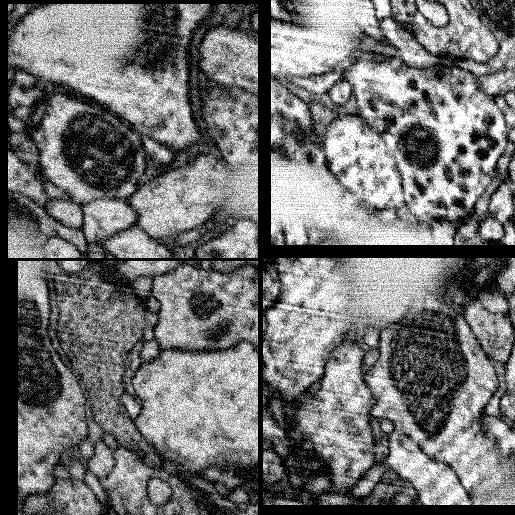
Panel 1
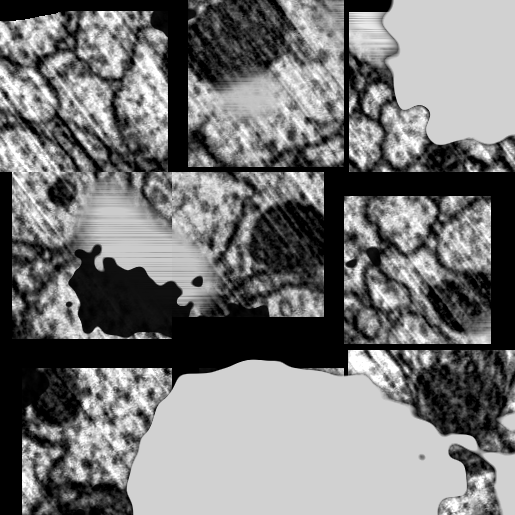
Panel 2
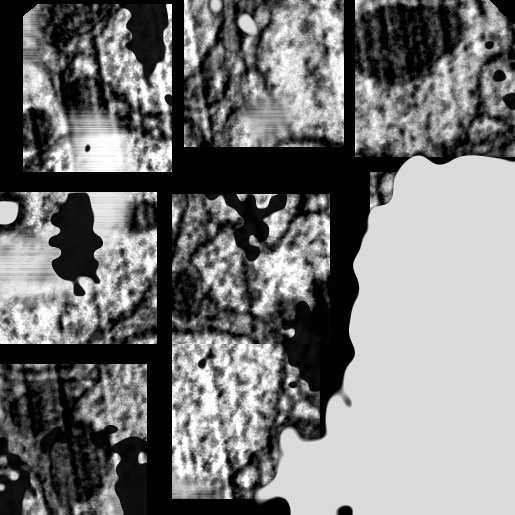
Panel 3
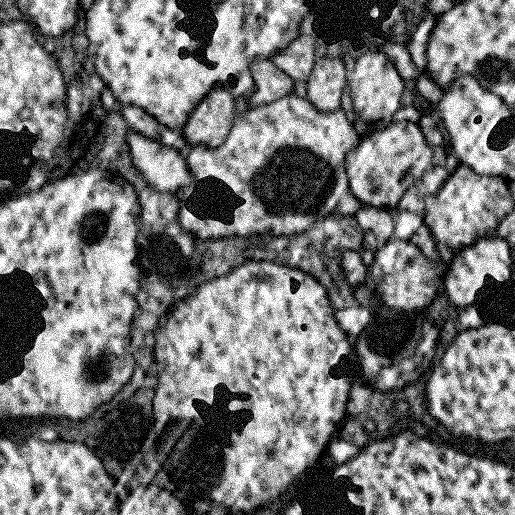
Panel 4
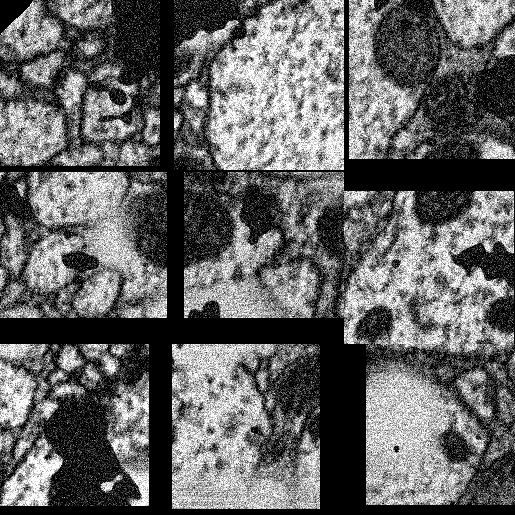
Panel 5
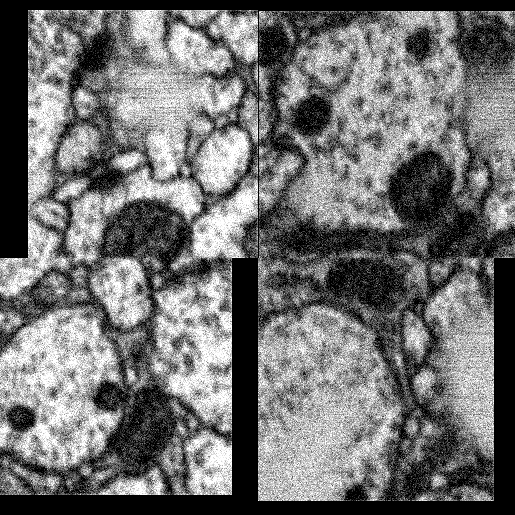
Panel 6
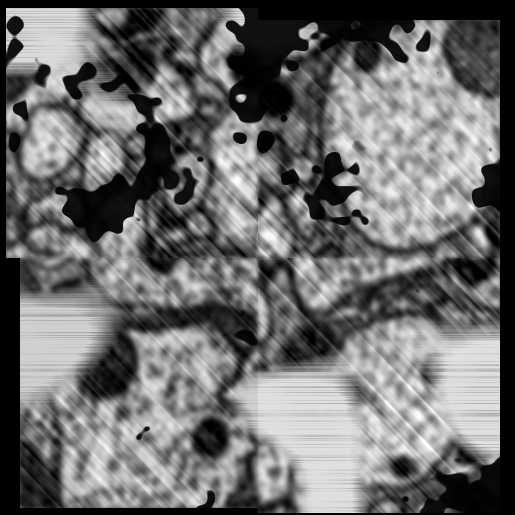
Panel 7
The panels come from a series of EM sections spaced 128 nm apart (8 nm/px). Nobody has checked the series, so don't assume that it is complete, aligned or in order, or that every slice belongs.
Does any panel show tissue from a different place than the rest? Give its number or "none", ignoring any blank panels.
1

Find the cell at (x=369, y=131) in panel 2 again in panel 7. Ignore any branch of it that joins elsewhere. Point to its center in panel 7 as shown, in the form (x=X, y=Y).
(x=104, y=158)

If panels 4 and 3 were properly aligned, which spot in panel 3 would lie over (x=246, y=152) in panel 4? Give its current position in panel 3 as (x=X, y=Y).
(x=304, y=244)

